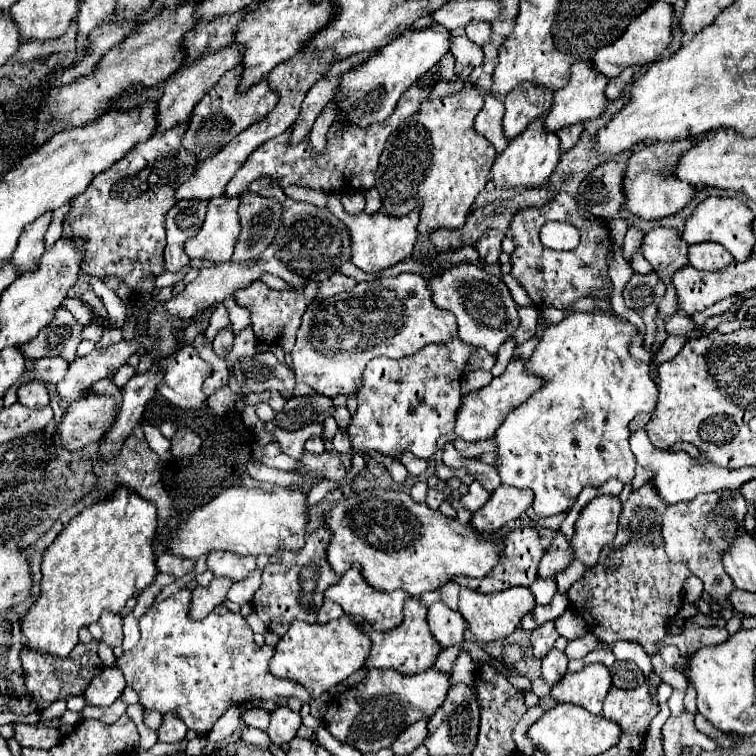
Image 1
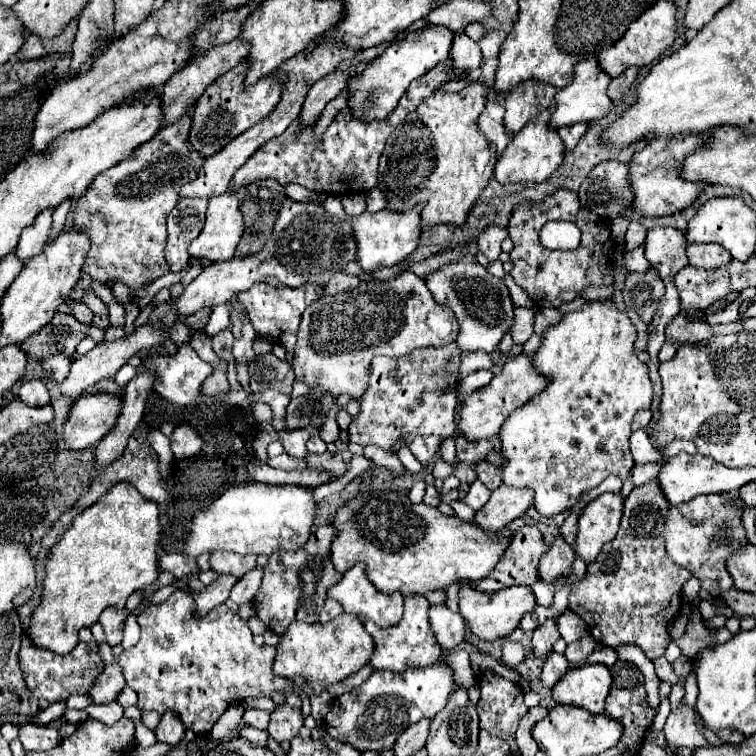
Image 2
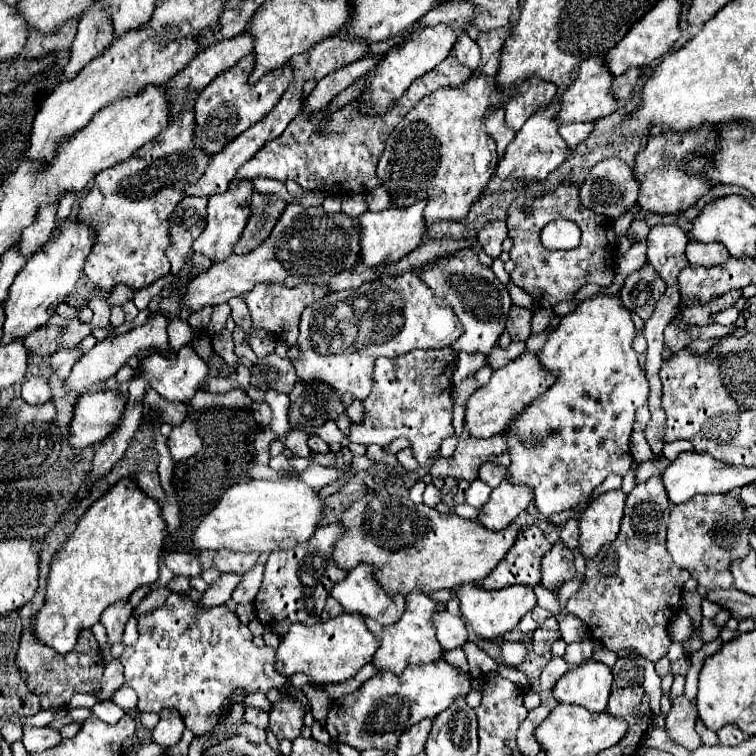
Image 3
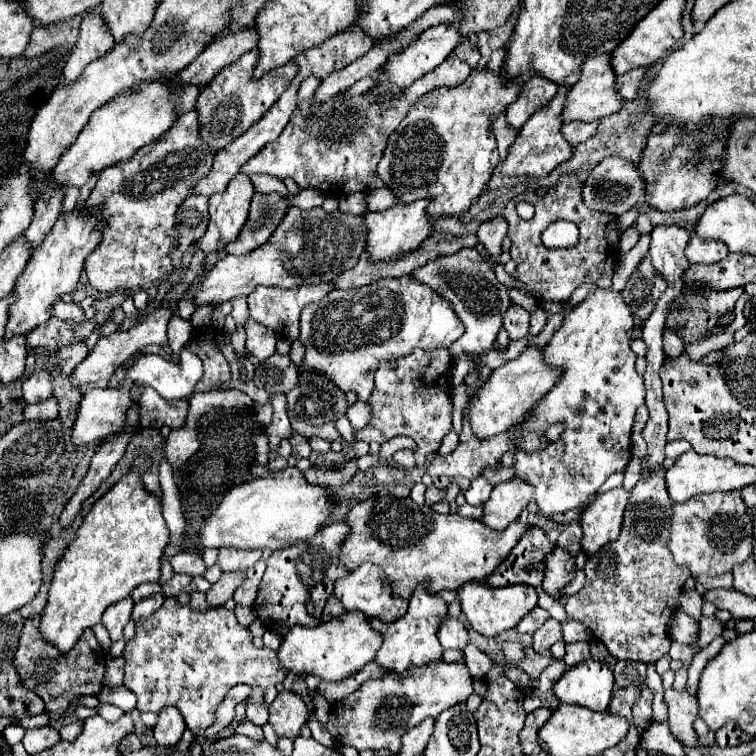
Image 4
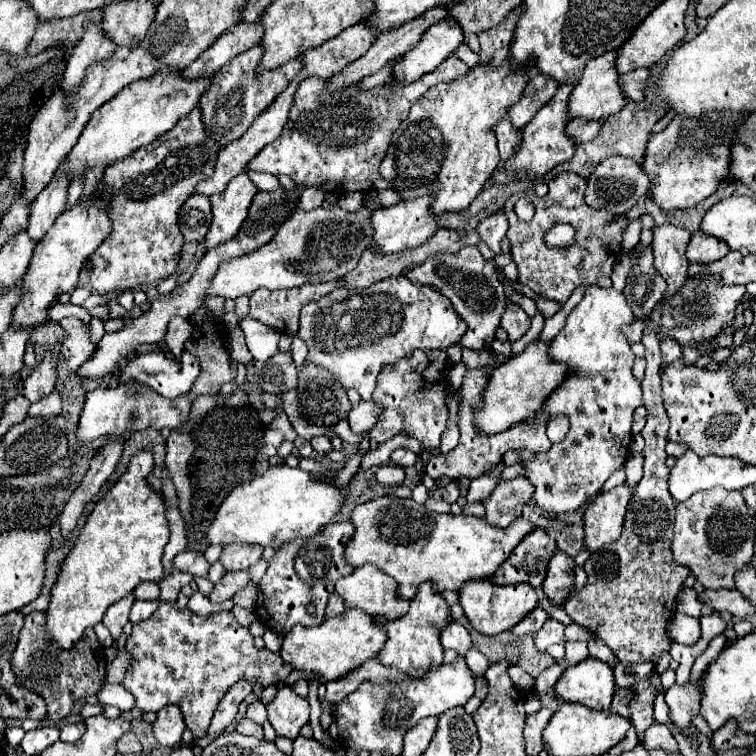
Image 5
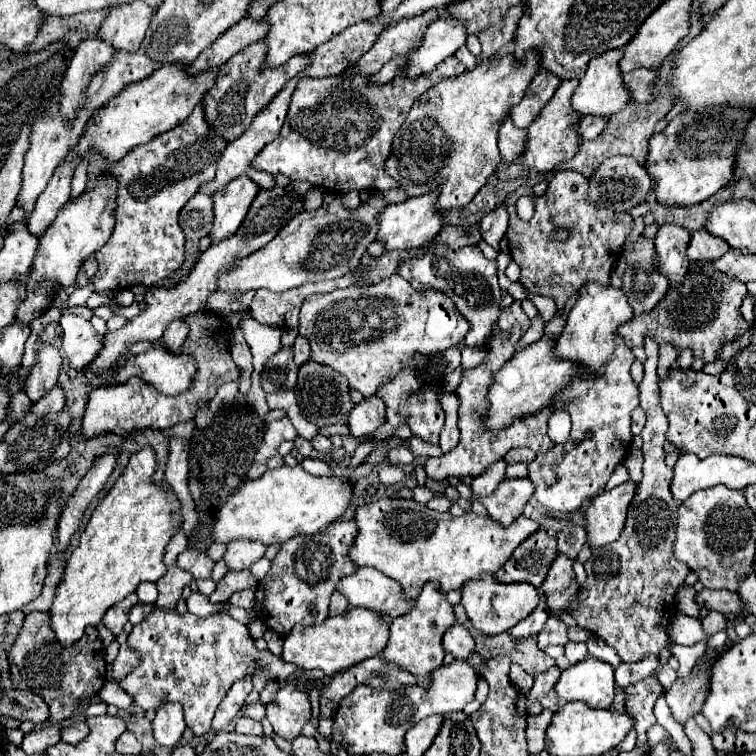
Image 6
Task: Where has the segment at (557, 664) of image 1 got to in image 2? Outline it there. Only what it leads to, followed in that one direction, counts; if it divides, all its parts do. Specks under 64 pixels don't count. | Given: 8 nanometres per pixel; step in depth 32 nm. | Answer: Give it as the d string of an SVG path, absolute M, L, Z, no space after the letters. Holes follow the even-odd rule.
M550 654L550 658L546 660L546 664L542 668L542 676L540 676L542 686L552 688L568 672L568 668L570 668L570 664L562 654Z

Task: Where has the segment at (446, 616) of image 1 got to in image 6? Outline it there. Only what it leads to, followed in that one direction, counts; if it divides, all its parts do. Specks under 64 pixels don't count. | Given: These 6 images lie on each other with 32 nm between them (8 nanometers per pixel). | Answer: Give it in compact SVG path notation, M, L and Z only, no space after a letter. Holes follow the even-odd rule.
M454 624L446 634L444 634L444 648L448 654L452 654L454 658L466 660L474 654L474 638L468 632L468 628L464 628L462 624Z

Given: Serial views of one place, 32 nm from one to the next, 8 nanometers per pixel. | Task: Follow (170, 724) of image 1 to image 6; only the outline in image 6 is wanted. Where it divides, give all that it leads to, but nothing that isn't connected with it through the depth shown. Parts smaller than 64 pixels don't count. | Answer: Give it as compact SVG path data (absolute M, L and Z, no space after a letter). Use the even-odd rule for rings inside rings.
M162 704L156 712L156 718L152 720L152 728L158 744L176 746L186 728L180 704Z

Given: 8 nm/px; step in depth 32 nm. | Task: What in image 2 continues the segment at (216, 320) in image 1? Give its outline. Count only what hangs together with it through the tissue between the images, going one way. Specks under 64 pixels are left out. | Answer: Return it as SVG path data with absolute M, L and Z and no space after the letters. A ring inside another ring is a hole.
M218 304L218 306L212 310L210 322L208 322L208 326L206 326L206 334L216 336L220 330L228 328L228 320L230 320L230 308L228 308L226 304Z

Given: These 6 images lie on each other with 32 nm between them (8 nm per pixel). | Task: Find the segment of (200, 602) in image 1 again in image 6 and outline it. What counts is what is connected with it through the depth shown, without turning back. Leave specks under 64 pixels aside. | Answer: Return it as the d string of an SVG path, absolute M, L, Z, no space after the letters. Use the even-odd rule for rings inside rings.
M230 570L230 572L218 582L218 588L214 590L214 594L212 594L208 600L214 602L214 604L226 602L234 592L244 590L244 588L256 588L256 586L258 586L258 580L252 576L250 570L240 570L240 572Z

